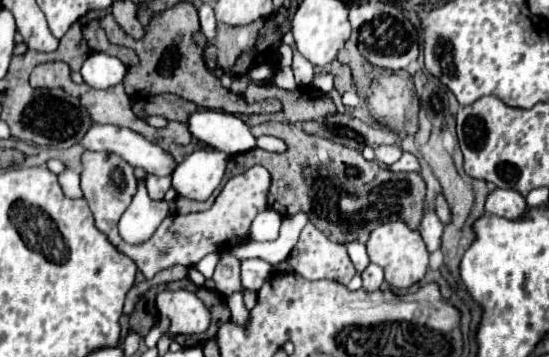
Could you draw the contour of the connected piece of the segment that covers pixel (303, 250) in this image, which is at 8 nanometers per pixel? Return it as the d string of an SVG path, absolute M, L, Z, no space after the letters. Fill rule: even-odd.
M313 223L303 227L287 263L295 273L307 279L333 279L347 285L355 275L355 267L345 245L329 241Z

